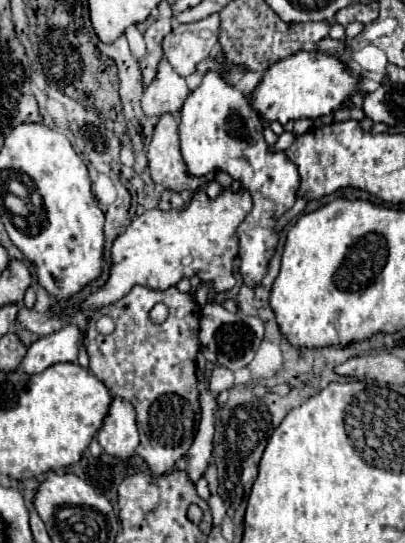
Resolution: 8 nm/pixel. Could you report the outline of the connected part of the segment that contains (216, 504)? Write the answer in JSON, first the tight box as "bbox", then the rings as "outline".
{"bbox":[208,495,226,525],"outline":[[[210,495],[208,505],[210,505],[210,511],[212,511],[214,525],[220,525],[220,523],[222,523],[222,519],[226,517],[226,507],[224,507],[222,497],[220,497],[220,495]]]}

